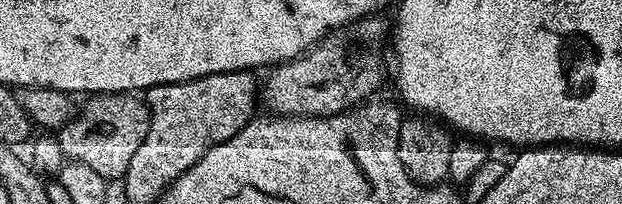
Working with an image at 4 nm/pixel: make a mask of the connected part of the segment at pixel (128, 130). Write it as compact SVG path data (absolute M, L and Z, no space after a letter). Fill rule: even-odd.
M101 92L89 95L85 100L88 101L81 108L79 105L78 111L72 119L67 120L58 129L58 139L64 155L69 161L85 163L86 166L90 166L107 182L123 181L126 170L130 166L130 158L134 158L138 146L142 146L142 142L146 138L146 130L150 130L150 114L147 103L139 95L131 92Z

